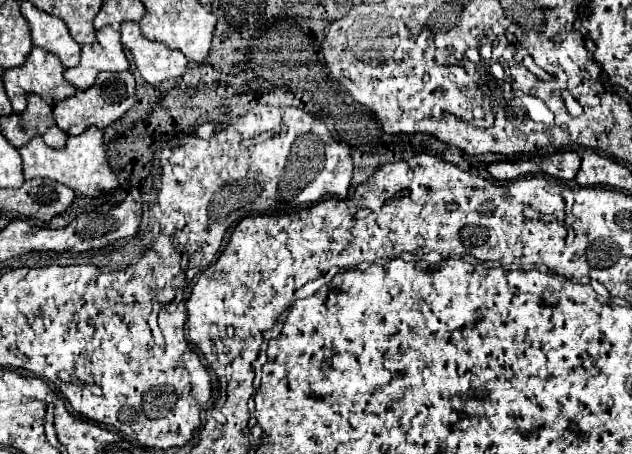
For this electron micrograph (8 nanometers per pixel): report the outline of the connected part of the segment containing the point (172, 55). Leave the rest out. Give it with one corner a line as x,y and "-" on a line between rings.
126,21
120,27
122,43
130,49
134,63
144,81
150,85
158,85
166,79
174,79
184,75
188,59
178,49
168,49
168,45
154,43
142,37
138,23

